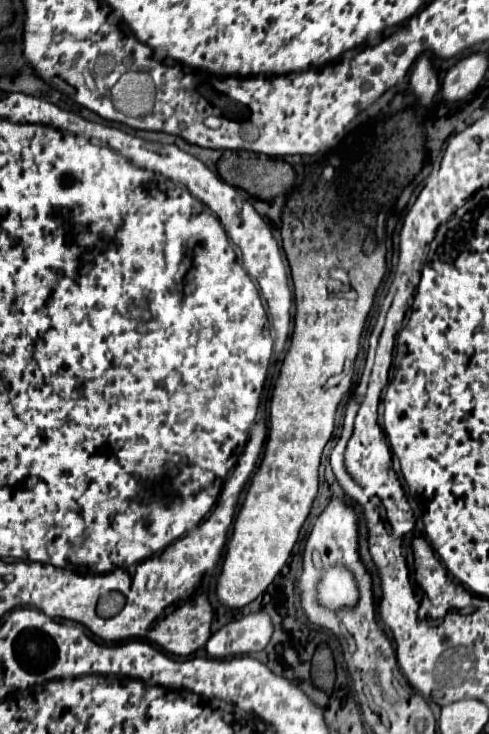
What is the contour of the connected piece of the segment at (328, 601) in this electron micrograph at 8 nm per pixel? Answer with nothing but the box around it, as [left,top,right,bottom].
[318,566,358,610]

